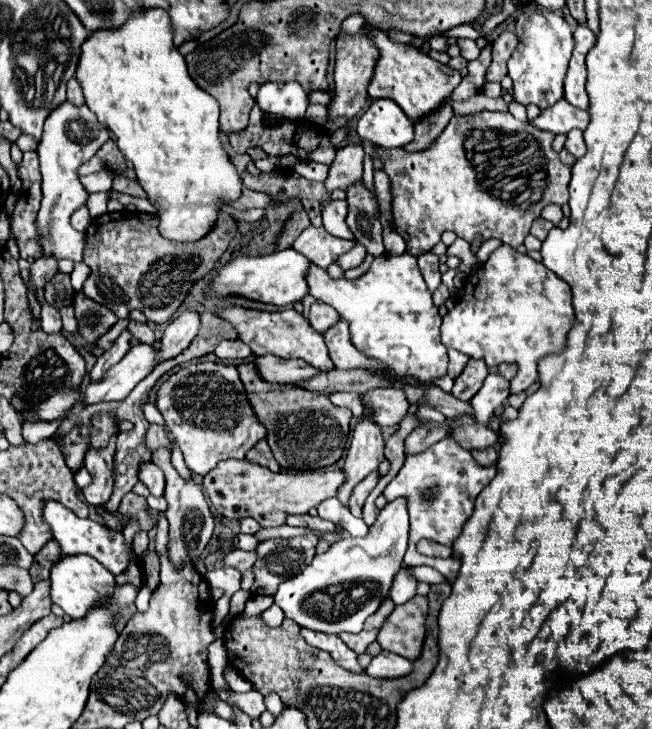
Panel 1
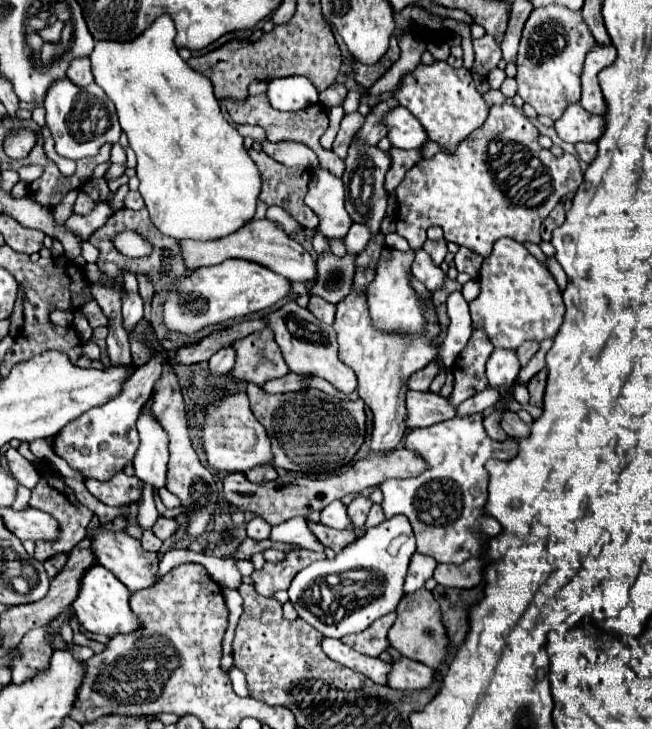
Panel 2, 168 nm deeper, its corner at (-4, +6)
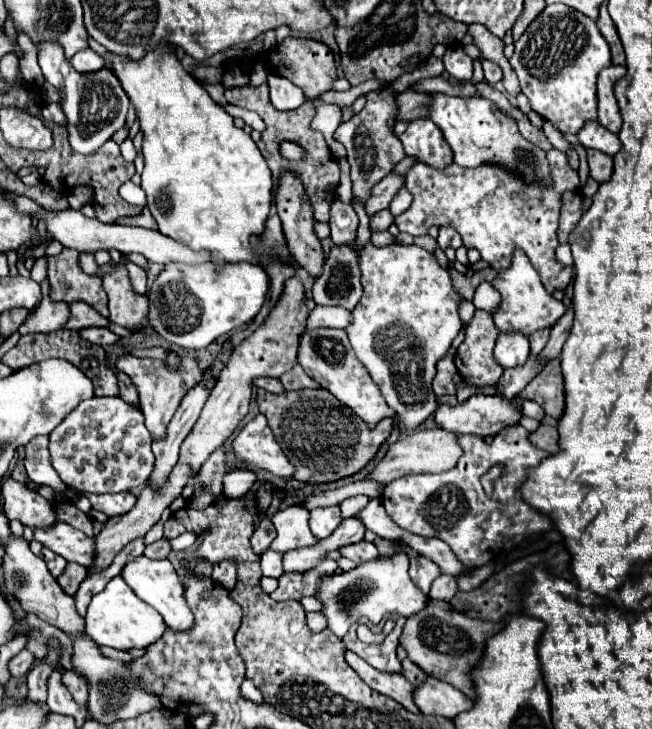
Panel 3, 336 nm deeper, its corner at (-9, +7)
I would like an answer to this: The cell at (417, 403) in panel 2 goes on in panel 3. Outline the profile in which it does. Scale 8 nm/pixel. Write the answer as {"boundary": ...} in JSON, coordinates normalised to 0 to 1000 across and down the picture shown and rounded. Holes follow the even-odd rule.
{"boundary":[[[727,542],[715,553],[702,556],[672,556],[669,561],[669,583],[684,588],[684,591],[699,591],[699,594],[727,594],[736,599],[758,599],[776,586],[794,583],[801,575],[801,561],[773,545],[748,545],[748,542]]]}

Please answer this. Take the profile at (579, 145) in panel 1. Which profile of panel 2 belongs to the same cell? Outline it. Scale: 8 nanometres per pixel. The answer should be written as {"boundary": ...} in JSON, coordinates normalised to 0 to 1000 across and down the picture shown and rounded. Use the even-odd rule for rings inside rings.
{"boundary":[[[885,195],[882,198],[882,206],[885,206],[885,214],[894,219],[894,222],[906,222],[916,211],[916,198],[913,195]]]}

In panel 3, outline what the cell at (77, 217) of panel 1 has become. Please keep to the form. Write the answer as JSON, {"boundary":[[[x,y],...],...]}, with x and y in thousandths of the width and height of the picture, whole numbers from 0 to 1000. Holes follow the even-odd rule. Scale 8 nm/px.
{"boundary":[[[129,254],[113,257],[107,262],[107,267],[104,267],[104,276],[107,276],[107,284],[126,287],[132,278],[141,278],[141,259],[138,257],[129,257]]]}

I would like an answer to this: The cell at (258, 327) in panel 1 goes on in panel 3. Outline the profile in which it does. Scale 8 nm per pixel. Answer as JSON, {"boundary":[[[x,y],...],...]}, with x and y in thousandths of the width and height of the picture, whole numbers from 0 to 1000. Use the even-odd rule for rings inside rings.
{"boundary":[[[528,451],[466,454],[460,460],[457,498],[479,520],[485,520],[491,525],[491,531],[503,534],[531,558],[543,561],[543,567],[549,567],[549,572],[555,572],[561,586],[574,588],[580,583],[580,578],[586,578],[589,572],[607,572],[607,567],[601,567],[601,561],[592,556],[580,528],[564,514],[564,506],[546,492],[543,479],[540,479]]]}

